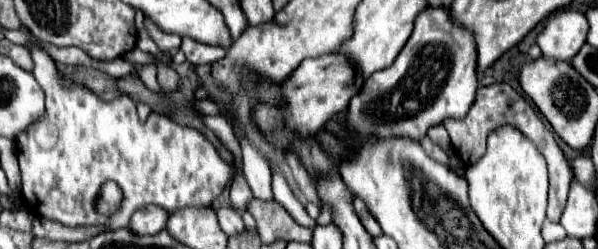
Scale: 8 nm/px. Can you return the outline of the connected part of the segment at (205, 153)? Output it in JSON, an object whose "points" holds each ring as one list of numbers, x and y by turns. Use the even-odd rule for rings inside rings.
{"points":[[32,46,30,50,34,60,34,78,46,92,46,112,42,118,38,118,30,128,18,134,16,146,18,146,18,162,20,162,20,174,24,186,30,184,34,194,34,204,30,204,30,210,42,218,56,220,62,226,98,226,102,224,106,232,126,228,128,220,134,210,154,204,164,208,168,214,174,214,182,208,194,206,204,208,210,206,212,200,224,190,228,178,232,178,232,166,226,164,216,148,194,128,188,128,168,116,152,114,146,124,138,120,136,104,122,96,120,100,106,104,98,100,88,88,84,86,72,86,62,88,58,84,60,72,56,70,56,62,38,46],[114,180,122,190,122,202,120,208,112,216,104,216,96,210,96,200,100,196,100,188,104,182]]}

